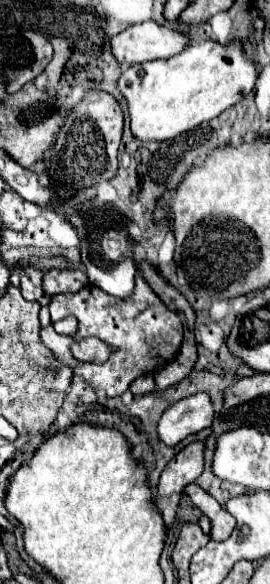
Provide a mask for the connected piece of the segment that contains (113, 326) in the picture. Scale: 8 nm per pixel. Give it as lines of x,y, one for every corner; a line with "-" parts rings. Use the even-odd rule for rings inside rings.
137,272
135,276
135,292
131,294
131,300
115,300
115,296
107,296
101,288
95,288
91,284
83,286
79,292
67,292
67,294
55,294
49,304
51,310
51,324
41,328
41,340
47,348
55,352
61,364
67,364
75,368
79,362
73,358
69,346
73,340
81,340
87,336
97,336
105,340
107,344
115,346
115,352
105,364
89,364
83,362
83,370
73,370
75,374
83,376
97,392
107,396
121,396
129,384
149,372
155,372
155,368
163,368
165,364
173,362
183,340
183,324
175,312
171,312
159,296
153,294
151,286
143,280
143,276
-
75,316
77,318
77,334
65,336
57,334
53,328
53,322

